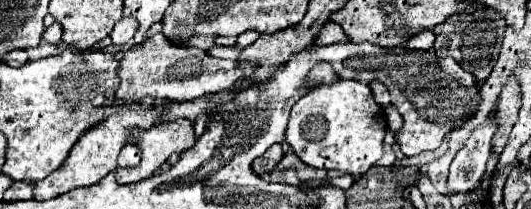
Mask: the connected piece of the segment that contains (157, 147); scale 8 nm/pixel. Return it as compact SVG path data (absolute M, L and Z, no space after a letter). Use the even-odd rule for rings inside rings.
M179 119L173 123L153 125L145 133L137 133L137 129L133 129L131 143L135 143L141 149L141 163L132 167L133 169L127 169L125 174L122 174L122 169L116 169L118 183L135 183L153 177L171 153L181 153L193 147L195 133L189 121Z

